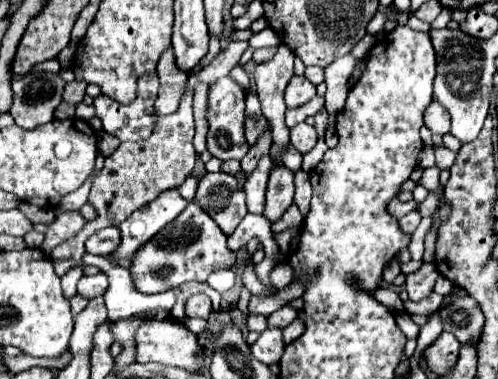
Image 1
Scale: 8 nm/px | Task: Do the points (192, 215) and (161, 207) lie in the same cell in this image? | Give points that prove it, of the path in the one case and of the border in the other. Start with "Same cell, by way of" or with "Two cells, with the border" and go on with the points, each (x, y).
Two cells, with the border (135, 255), (165, 225), (171, 224), (171, 221), (174, 221), (191, 201)

